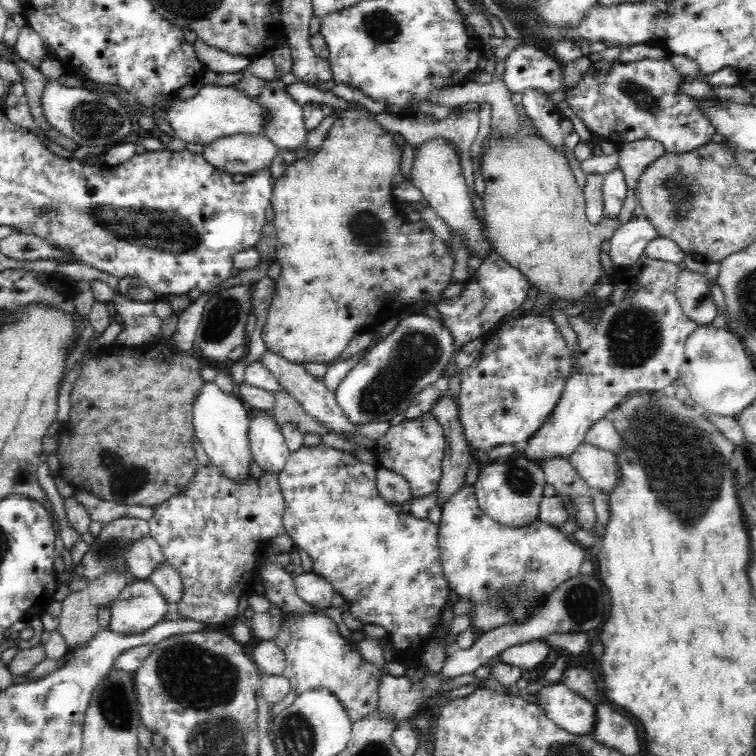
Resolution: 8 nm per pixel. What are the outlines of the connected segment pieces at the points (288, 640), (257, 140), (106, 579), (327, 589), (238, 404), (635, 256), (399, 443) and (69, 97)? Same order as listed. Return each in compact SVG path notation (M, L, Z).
M281 614L281 618L281 627L273 641L284 654L283 675L288 679L292 691L299 695L308 689L328 689L338 697L353 723L376 712L380 679L384 675L390 675L384 668L365 660L358 651L357 644L350 645L338 631L336 622L324 614Z
M235 134L217 138L214 142L203 145L202 155L216 169L232 177L239 174L248 177L258 170L270 169L278 151L279 148L265 134Z
M110 571L97 579L88 580L86 588L70 593L62 601L61 614L57 618L58 631L64 638L68 650L82 648L82 645L86 644L92 636L101 631L102 626L97 619L98 610L116 600L126 585L124 575L120 575L120 572Z
M304 572L294 577L293 583L300 598L309 606L317 609L332 606L334 590L323 576Z
M212 382L204 385L193 404L196 438L212 464L230 480L250 478L250 466L254 462L249 436L252 421L251 410L236 395L225 394Z
M644 214L620 225L610 239L609 256L616 272L636 262L643 255L646 245L656 237L654 227Z
M426 413L416 420L404 420L390 426L386 436L375 444L379 467L402 475L409 484L415 498L422 498L436 492L441 476L442 463L446 452L444 427L435 417Z
M57 80L46 81L40 94L40 107L46 123L78 146L113 145L130 132L132 124L124 104L114 96L104 97L82 87L67 87Z

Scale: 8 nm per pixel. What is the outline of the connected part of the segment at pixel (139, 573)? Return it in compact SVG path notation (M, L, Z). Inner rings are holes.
M154 537L134 541L125 558L129 573L138 581L148 580L157 568L168 563Z

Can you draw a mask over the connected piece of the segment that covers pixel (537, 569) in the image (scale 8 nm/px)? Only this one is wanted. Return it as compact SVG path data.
M464 485L446 501L442 508L442 522L438 527L442 572L448 581L448 587L452 589L454 599L468 600L472 605L471 611L466 615L470 618L468 630L474 634L474 641L488 631L515 621L512 608L501 606L504 600L518 599L520 604L540 600L566 580L578 575L580 564L584 560L582 544L547 522L538 519L534 524L518 528L500 525L479 508L475 489L469 485Z

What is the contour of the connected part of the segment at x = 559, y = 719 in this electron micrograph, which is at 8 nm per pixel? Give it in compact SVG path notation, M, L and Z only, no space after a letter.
M562 682L546 684L534 694L536 704L558 727L576 735L591 734L595 724L595 708L584 697Z

